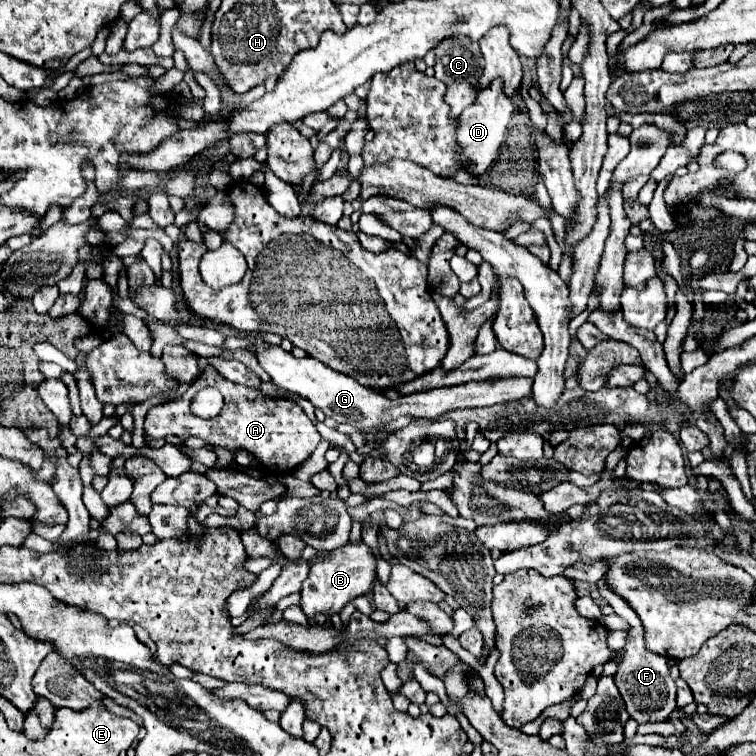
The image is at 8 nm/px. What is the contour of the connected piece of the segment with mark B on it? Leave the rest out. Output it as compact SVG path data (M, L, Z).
M346 543L340 549L334 549L332 553L326 553L320 561L316 561L310 567L310 575L302 585L302 601L300 607L308 617L314 617L316 613L340 613L342 607L352 601L358 595L364 595L370 591L372 583L376 579L376 555L366 543Z

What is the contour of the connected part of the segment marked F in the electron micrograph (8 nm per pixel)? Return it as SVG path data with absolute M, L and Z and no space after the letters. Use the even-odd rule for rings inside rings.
M602 577L600 581L596 581L596 589L600 593L600 597L614 609L616 615L620 615L622 619L626 619L628 623L628 641L624 645L624 657L618 663L618 671L614 675L616 687L626 703L626 711L630 713L632 719L636 719L638 723L648 723L648 721L666 721L668 713L666 713L666 691L676 691L674 679L670 677L670 669L668 669L668 661L662 655L654 655L644 647L644 627L642 621L638 619L636 611L626 603L626 599L622 599L616 591L610 591L610 585L606 583L606 579Z

